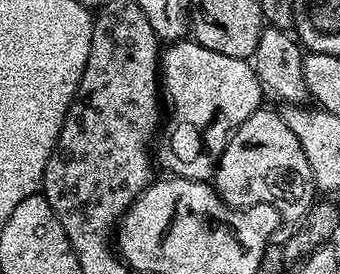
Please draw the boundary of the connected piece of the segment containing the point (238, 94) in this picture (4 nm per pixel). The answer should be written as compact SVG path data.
M176 41L165 46L160 56L159 72L163 98L172 102L172 116L166 119L168 140L161 145L160 155L158 151L159 166L161 163L168 170L165 172L178 179L211 180L230 137L255 111L261 110L260 98L265 98L266 92L260 85L260 78L249 60L214 53L214 49L206 49L195 41Z

